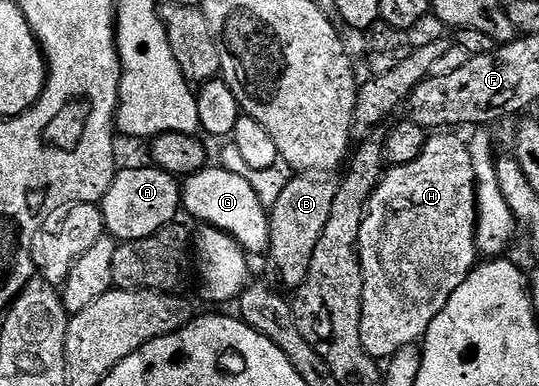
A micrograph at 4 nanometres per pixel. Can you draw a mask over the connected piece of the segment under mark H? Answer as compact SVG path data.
M451 134L432 135L420 156L408 165L388 167L367 200L358 245L359 266L364 276L360 334L364 350L379 362L426 337L433 318L445 310L453 290L465 282L477 263L473 159L466 139L447 135Z

